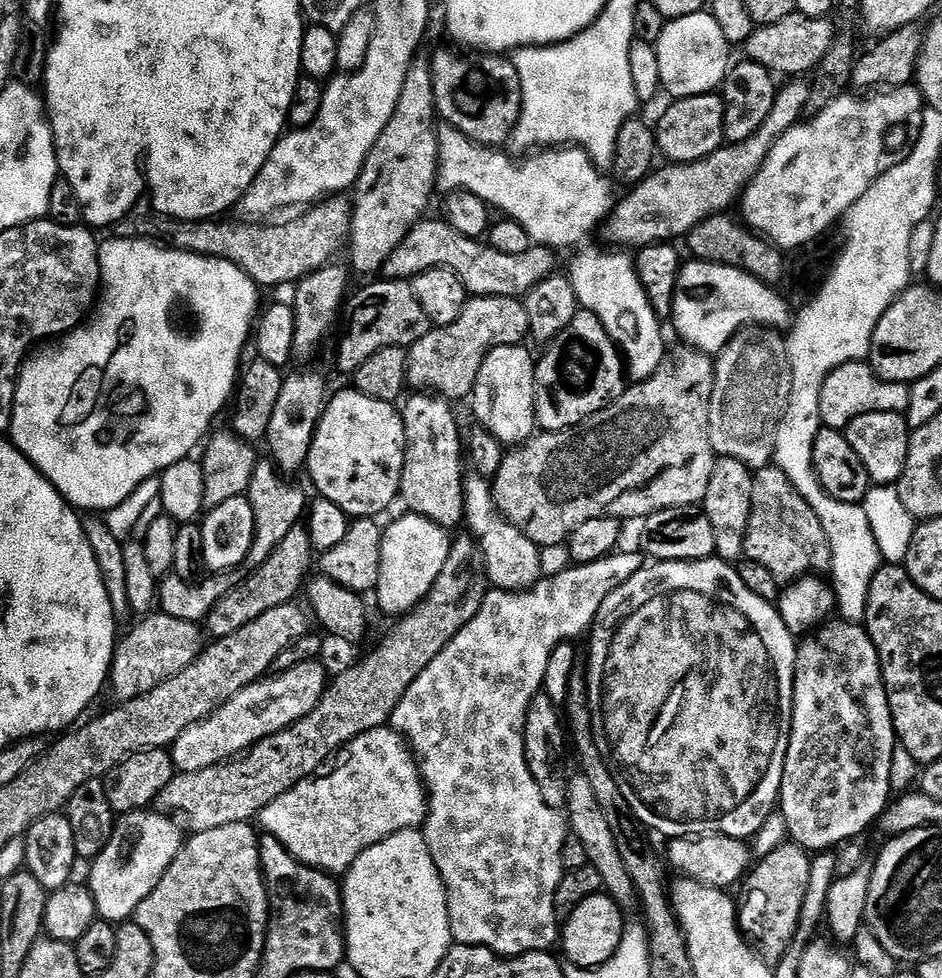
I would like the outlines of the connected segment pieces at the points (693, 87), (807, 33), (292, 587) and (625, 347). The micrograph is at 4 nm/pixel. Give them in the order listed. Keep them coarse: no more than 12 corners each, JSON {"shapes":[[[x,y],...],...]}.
{"shapes":[[[711,11],[667,21],[654,47],[669,97],[723,85],[730,45]],[[792,12],[742,48],[773,74],[812,74],[833,21]],[[292,527],[245,584],[233,583],[207,627],[234,634],[293,603],[314,568],[312,539]],[[584,252],[570,279],[633,381],[664,361],[661,317],[631,255]]]}

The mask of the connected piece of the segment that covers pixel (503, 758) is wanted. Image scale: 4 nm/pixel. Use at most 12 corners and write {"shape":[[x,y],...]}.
{"shape":[[639,551],[480,609],[390,724],[456,944],[558,940],[566,820],[524,719]]}

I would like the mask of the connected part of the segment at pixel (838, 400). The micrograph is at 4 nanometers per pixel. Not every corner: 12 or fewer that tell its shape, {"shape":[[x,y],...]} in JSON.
{"shape":[[867,362],[838,366],[820,395],[823,427],[907,413],[910,387]]}

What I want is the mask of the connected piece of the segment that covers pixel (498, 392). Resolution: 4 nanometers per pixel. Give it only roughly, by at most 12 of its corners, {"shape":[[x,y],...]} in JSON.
{"shape":[[524,344],[492,349],[470,397],[493,441],[538,432],[536,360]]}

